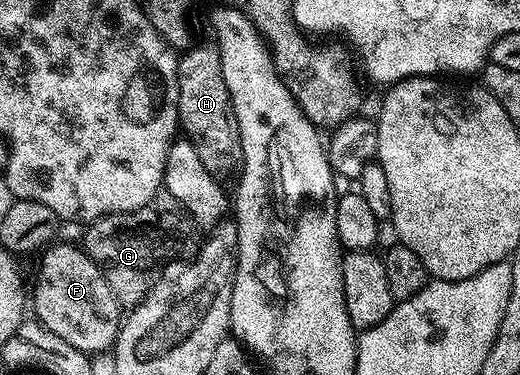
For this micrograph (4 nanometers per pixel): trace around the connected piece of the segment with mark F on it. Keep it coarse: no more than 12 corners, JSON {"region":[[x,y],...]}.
{"region":[[83,249],[42,251],[34,321],[88,356],[110,351],[117,296]]}

